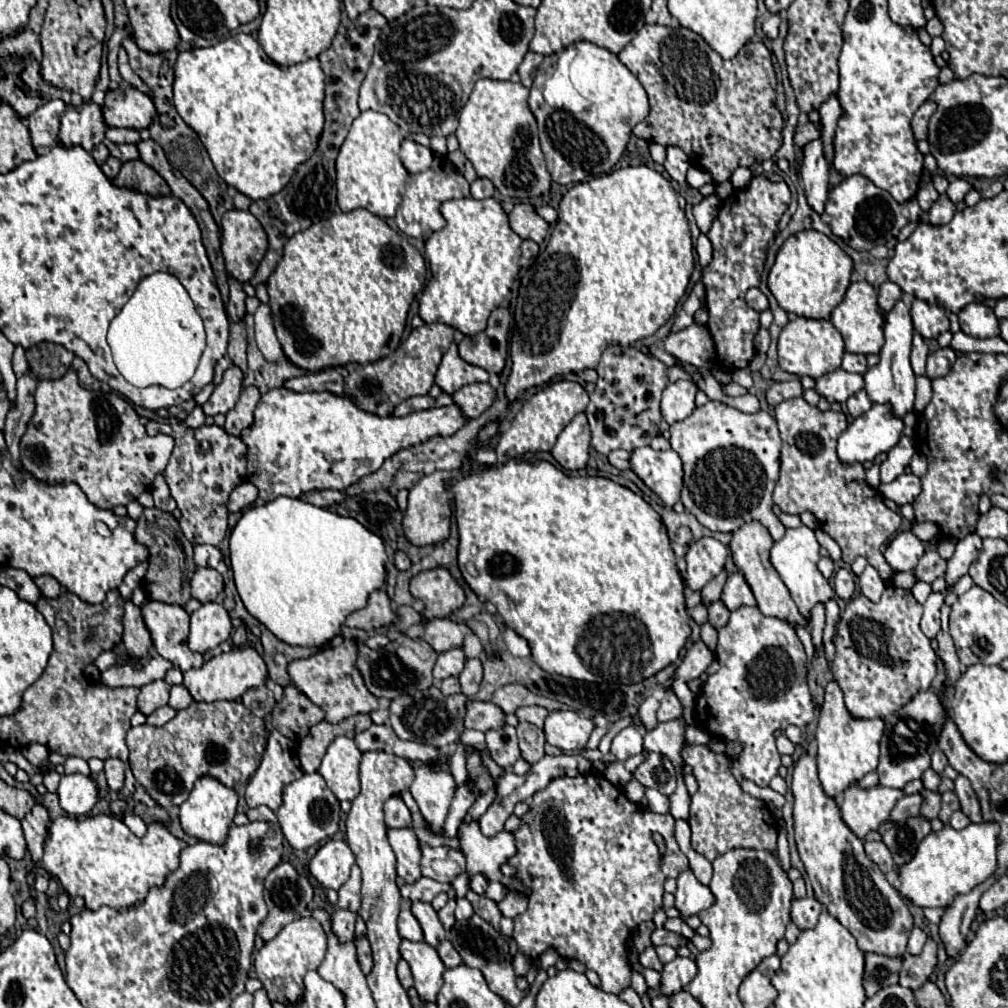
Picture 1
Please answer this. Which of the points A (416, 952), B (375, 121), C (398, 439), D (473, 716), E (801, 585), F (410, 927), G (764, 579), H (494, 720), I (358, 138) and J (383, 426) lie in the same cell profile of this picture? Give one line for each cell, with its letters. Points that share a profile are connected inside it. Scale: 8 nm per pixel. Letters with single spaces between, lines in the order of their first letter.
A
B I
C J
D H
E
F
G

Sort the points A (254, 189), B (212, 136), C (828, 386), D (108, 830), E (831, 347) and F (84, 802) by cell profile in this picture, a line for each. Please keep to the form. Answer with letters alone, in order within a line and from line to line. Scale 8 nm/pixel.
A B
C
D
E
F

